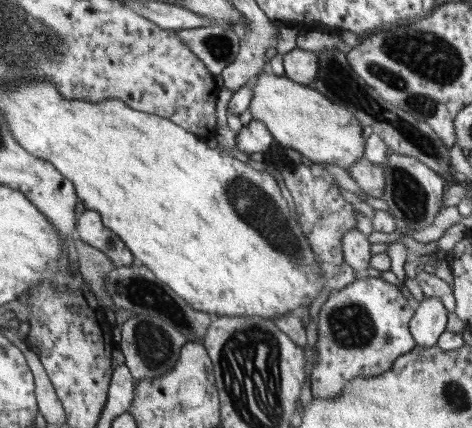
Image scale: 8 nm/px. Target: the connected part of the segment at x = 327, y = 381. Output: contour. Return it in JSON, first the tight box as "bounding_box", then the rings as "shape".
{"bounding_box":[310,277,416,399],"shape":[[[382,277],[354,279],[344,289],[332,291],[318,313],[318,363],[310,373],[312,399],[334,399],[352,379],[370,379],[390,371],[392,361],[416,347],[408,325],[416,307],[416,301],[406,301],[400,289]]]}

